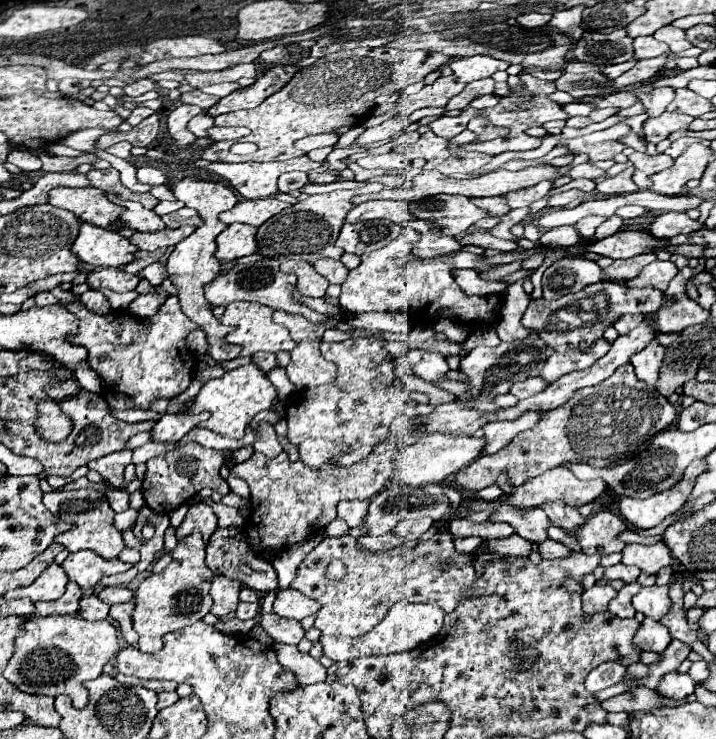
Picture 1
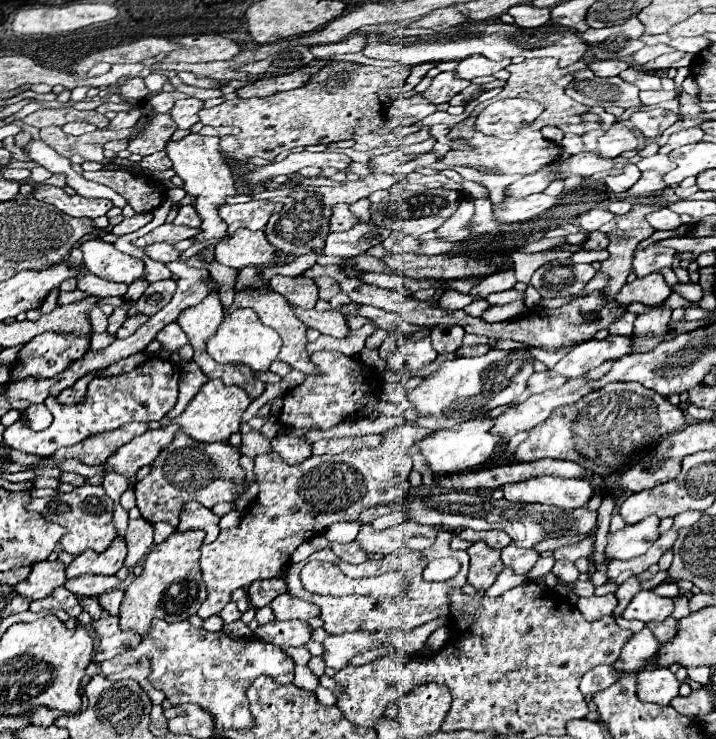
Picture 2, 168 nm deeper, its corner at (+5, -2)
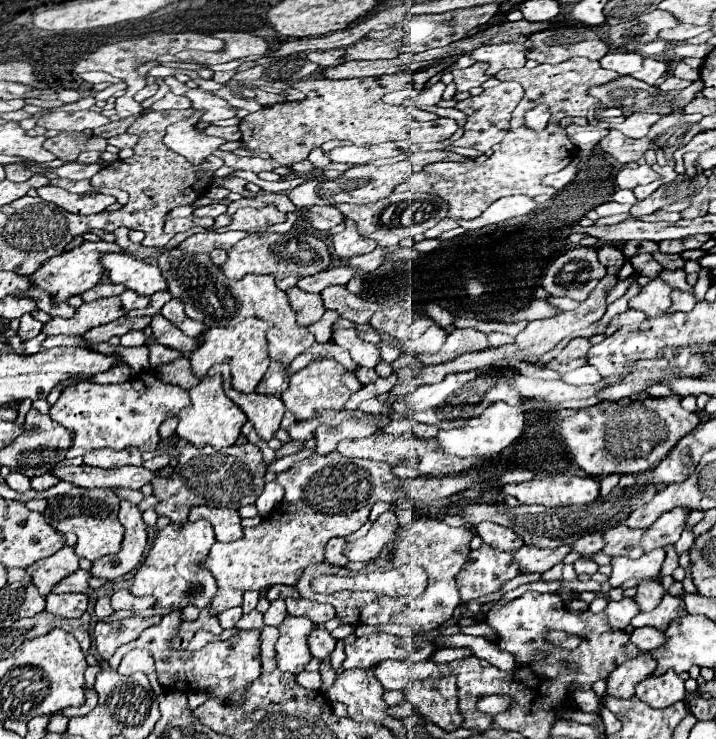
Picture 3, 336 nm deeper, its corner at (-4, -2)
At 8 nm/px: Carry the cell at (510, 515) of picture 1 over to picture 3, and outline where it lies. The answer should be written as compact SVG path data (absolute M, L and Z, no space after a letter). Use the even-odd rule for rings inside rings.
M599 532L587 534L587 536L579 538L573 546L575 546L575 550L581 552L581 554L595 554L595 552L599 552L599 550L603 548L603 538L601 538Z

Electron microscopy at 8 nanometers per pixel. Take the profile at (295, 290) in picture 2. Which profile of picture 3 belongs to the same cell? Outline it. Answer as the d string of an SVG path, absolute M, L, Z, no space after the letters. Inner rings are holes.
M293 286L287 290L287 296L289 296L291 308L297 312L297 322L305 328L309 324L321 320L321 316L325 314L323 300L319 294L309 294L309 292L303 292L297 286Z

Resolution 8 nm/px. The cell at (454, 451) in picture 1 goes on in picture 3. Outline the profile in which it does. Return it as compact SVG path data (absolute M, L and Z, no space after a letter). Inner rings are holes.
M491 404L481 416L471 418L463 428L453 430L441 430L437 440L441 444L441 450L451 456L497 456L501 450L505 450L511 442L515 442L525 426L525 408L521 406L509 406L509 404Z

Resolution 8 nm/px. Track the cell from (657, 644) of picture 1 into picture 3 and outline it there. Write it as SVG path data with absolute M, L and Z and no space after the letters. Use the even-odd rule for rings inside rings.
M641 652L637 658L631 658L617 666L609 678L607 678L607 692L605 696L617 696L617 698L633 698L635 686L653 674L657 668L657 662L653 660L651 652Z

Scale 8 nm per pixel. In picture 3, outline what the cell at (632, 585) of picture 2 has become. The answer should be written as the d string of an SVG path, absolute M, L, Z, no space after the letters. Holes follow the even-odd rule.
M643 580L637 584L637 596L635 602L641 606L641 610L653 610L661 602L661 596L665 596L665 588L659 580Z

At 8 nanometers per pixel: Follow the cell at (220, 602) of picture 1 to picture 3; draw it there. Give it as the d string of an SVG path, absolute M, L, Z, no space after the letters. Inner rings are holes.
M339 452L325 454L325 456L315 454L307 460L295 462L287 472L281 472L277 476L277 482L285 488L285 498L277 508L279 516L265 518L257 528L245 528L243 538L237 542L229 542L229 544L215 542L209 552L209 558L203 562L205 568L211 570L215 582L217 582L217 594L211 600L211 612L215 616L219 616L223 610L227 610L231 606L241 606L243 594L247 590L267 590L275 584L295 586L297 578L301 578L301 572L307 566L313 566L313 564L319 564L325 560L323 546L329 538L347 536L347 534L359 530L367 522L369 510L375 502L385 500L389 504L395 504L397 500L405 498L403 492L389 492L385 488L385 484L391 480L395 480L395 476L391 474L389 464L365 460L365 458L347 458L347 456L341 456Z

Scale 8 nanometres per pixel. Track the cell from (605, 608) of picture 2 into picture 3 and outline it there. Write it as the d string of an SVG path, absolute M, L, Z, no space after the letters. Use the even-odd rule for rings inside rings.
M623 598L621 602L609 602L609 606L605 608L605 614L609 616L609 624L617 630L625 630L631 622L631 618L635 618L639 614L637 602L631 598Z

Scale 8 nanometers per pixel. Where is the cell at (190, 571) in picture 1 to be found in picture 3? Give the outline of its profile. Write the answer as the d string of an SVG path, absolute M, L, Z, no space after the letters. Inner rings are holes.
M207 520L187 522L187 524L167 524L165 528L157 530L149 556L145 558L143 566L133 576L131 594L133 596L155 596L157 606L171 606L171 608L185 608L193 604L197 608L205 608L217 592L217 584L207 568L201 566L205 556L209 554L211 546L215 544L213 526Z

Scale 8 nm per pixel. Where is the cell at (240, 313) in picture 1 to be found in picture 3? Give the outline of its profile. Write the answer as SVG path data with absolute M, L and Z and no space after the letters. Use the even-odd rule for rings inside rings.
M247 318L235 326L223 326L223 328L207 328L205 330L205 344L197 348L191 356L191 372L197 380L203 380L211 366L227 362L231 366L231 386L239 392L255 392L255 386L261 382L267 366L269 366L269 354L267 354L267 340L265 332L271 324L259 320L259 318Z

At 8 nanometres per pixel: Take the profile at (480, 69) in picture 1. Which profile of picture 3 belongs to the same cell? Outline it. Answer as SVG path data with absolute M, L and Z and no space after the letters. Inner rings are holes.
M497 44L497 46L481 46L471 52L477 62L489 62L489 76L495 76L503 68L523 68L527 62L529 48L523 44Z

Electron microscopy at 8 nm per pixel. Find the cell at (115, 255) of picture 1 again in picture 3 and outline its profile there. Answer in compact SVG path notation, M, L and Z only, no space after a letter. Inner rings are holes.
M107 254L103 258L103 266L113 284L125 284L125 288L141 296L151 296L155 292L167 290L165 278L153 264L145 264L127 254Z

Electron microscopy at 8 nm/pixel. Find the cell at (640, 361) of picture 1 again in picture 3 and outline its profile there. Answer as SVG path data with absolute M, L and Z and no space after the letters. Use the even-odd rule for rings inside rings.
M673 288L671 302L673 302L673 306L669 308L669 312L689 312L697 304L697 298L693 292L681 292L681 290Z

